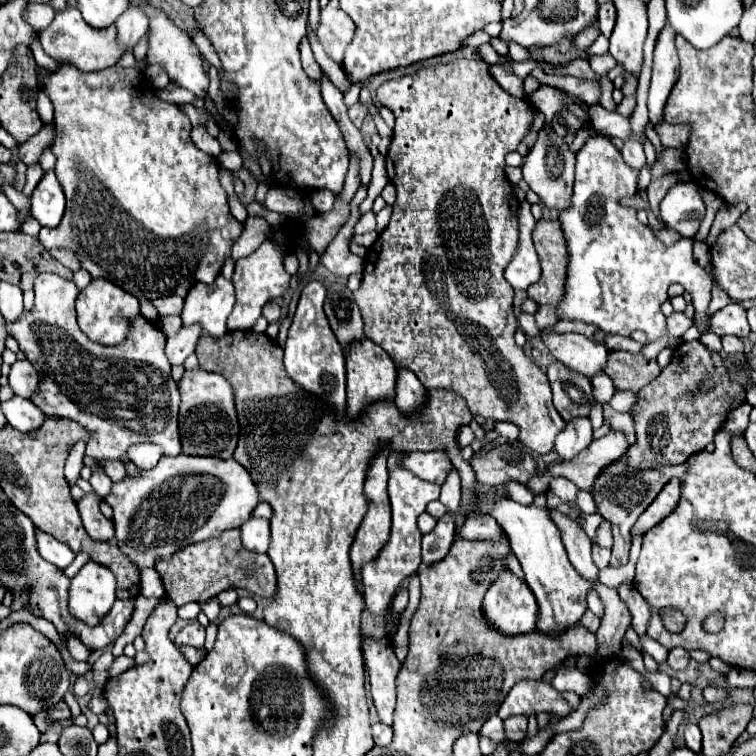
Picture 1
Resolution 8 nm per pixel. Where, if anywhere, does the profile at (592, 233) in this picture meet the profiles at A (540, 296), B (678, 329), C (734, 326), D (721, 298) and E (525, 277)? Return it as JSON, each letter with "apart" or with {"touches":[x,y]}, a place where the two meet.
{"A":{"touches":[565,268]},"B":{"touches":[667,327]},"C":{"touches":[707,324]},"D":{"touches":[710,300]},"E":"apart"}

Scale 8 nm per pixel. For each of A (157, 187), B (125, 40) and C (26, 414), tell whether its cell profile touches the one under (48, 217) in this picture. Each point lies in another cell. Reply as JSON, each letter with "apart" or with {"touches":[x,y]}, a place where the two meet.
{"A":{"touches":[64,202]},"B":"apart","C":"apart"}

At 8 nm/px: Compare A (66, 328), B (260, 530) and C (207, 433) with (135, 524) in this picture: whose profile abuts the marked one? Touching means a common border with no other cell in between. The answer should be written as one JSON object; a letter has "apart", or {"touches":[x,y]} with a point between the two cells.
{"A":{"touches":[173,456]},"B":{"touches":[245,521]},"C":{"touches":[206,456]}}

